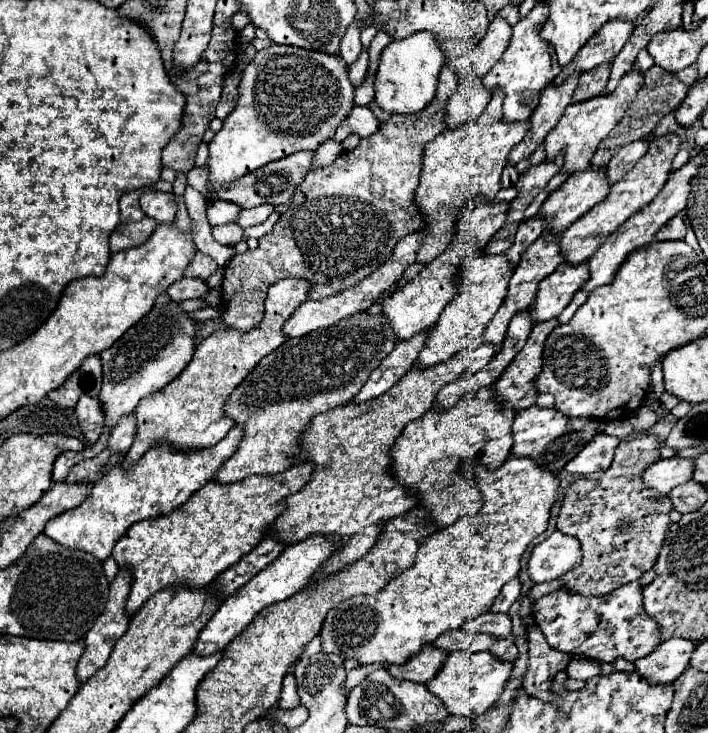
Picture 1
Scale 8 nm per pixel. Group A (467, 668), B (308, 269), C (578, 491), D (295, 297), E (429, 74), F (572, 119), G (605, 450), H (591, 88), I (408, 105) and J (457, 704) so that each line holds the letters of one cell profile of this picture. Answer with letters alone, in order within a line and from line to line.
A J
B
C
D
E I
F
G
H

